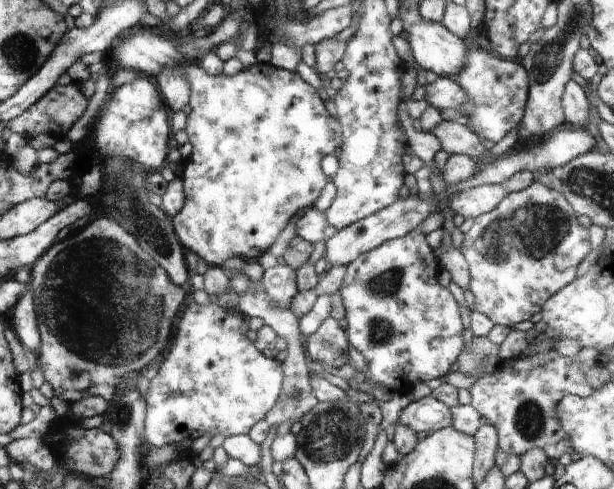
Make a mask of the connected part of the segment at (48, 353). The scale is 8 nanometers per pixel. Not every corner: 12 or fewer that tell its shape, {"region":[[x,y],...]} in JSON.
{"region":[[117,220],[30,269],[68,404],[158,365],[185,291]]}

